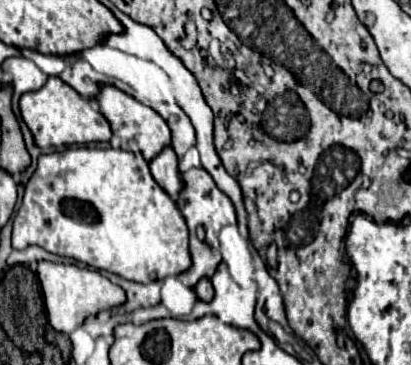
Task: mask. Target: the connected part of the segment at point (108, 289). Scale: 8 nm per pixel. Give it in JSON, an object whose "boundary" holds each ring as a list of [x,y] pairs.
{"boundary":[[[38,262],[38,280],[44,294],[44,304],[48,312],[48,322],[56,332],[70,334],[74,328],[78,328],[86,316],[98,314],[104,308],[112,308],[124,302],[126,294],[120,286],[112,284],[106,276],[102,276],[98,270],[80,268],[76,264],[62,264],[62,262]]]}

